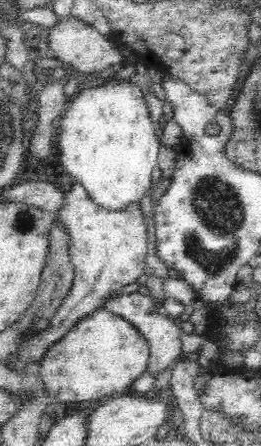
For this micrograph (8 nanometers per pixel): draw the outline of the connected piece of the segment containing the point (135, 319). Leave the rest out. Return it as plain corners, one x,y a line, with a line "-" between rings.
144,290
136,293
116,294
116,296
106,300
104,308
110,313
125,318
148,340
151,347
151,356
147,371
150,372
152,377
156,377
160,372
166,370
170,363
182,354
180,335
183,332
173,322
172,318
162,311
154,298
145,293

